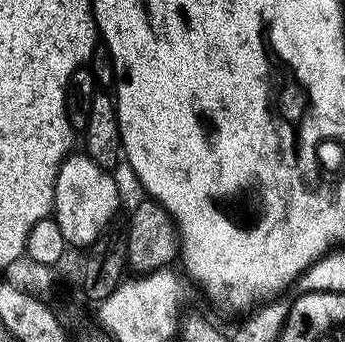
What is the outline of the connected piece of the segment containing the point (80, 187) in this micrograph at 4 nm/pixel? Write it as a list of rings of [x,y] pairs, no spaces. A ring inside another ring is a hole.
[[[83,151],[73,152],[60,164],[54,183],[52,213],[69,246],[91,247],[115,222],[112,220],[120,209],[120,189],[112,176],[109,170],[98,167],[98,163]]]

